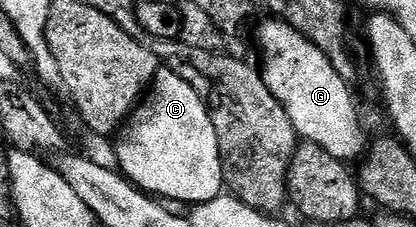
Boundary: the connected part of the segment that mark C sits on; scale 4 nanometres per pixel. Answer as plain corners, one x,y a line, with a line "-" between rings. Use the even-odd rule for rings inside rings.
157,67
156,77
152,80
146,95
132,109
115,140
116,160
120,163
119,171
135,187
153,197
163,198
165,201
185,200
188,206
195,206
205,204
207,200
213,200
221,195
225,187
224,165
220,159
218,138
214,134
208,108
200,95
186,82
182,82
182,78
178,78
178,74
174,74
169,68

